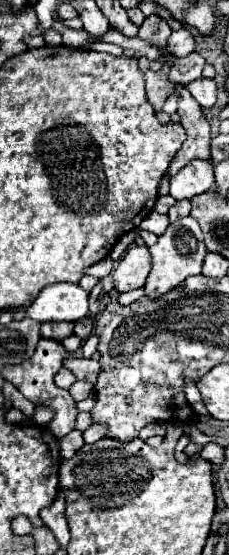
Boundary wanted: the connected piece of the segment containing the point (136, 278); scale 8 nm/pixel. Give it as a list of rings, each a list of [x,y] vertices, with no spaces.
[[[130,245],[128,251],[118,259],[116,269],[112,271],[114,287],[124,293],[136,287],[144,287],[144,281],[150,271],[150,251],[146,245]]]

